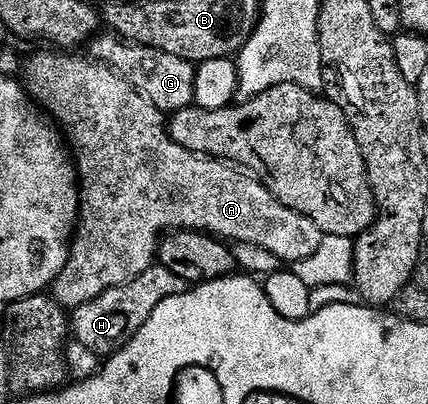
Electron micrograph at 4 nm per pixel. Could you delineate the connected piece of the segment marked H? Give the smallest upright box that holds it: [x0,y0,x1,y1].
[72,266,191,358]

